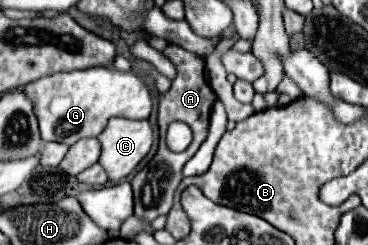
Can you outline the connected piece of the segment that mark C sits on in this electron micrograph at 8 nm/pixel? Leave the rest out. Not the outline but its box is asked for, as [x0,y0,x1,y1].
[98,116,154,184]

